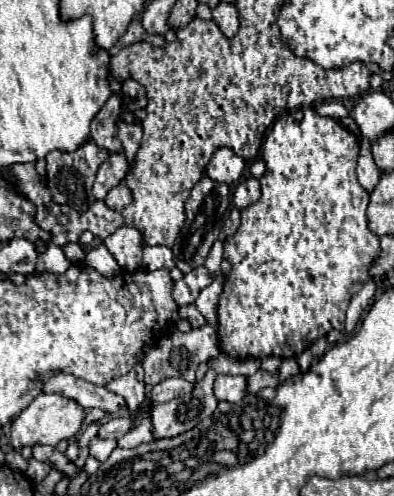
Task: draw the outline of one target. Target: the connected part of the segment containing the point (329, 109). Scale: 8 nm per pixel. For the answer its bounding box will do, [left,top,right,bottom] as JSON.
[316,100,349,119]

